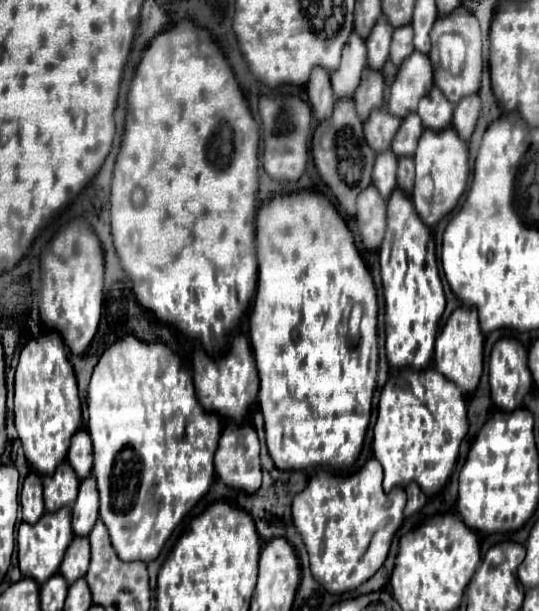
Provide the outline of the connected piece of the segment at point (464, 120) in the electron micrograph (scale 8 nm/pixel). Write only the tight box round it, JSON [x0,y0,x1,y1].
[451,94,481,140]

